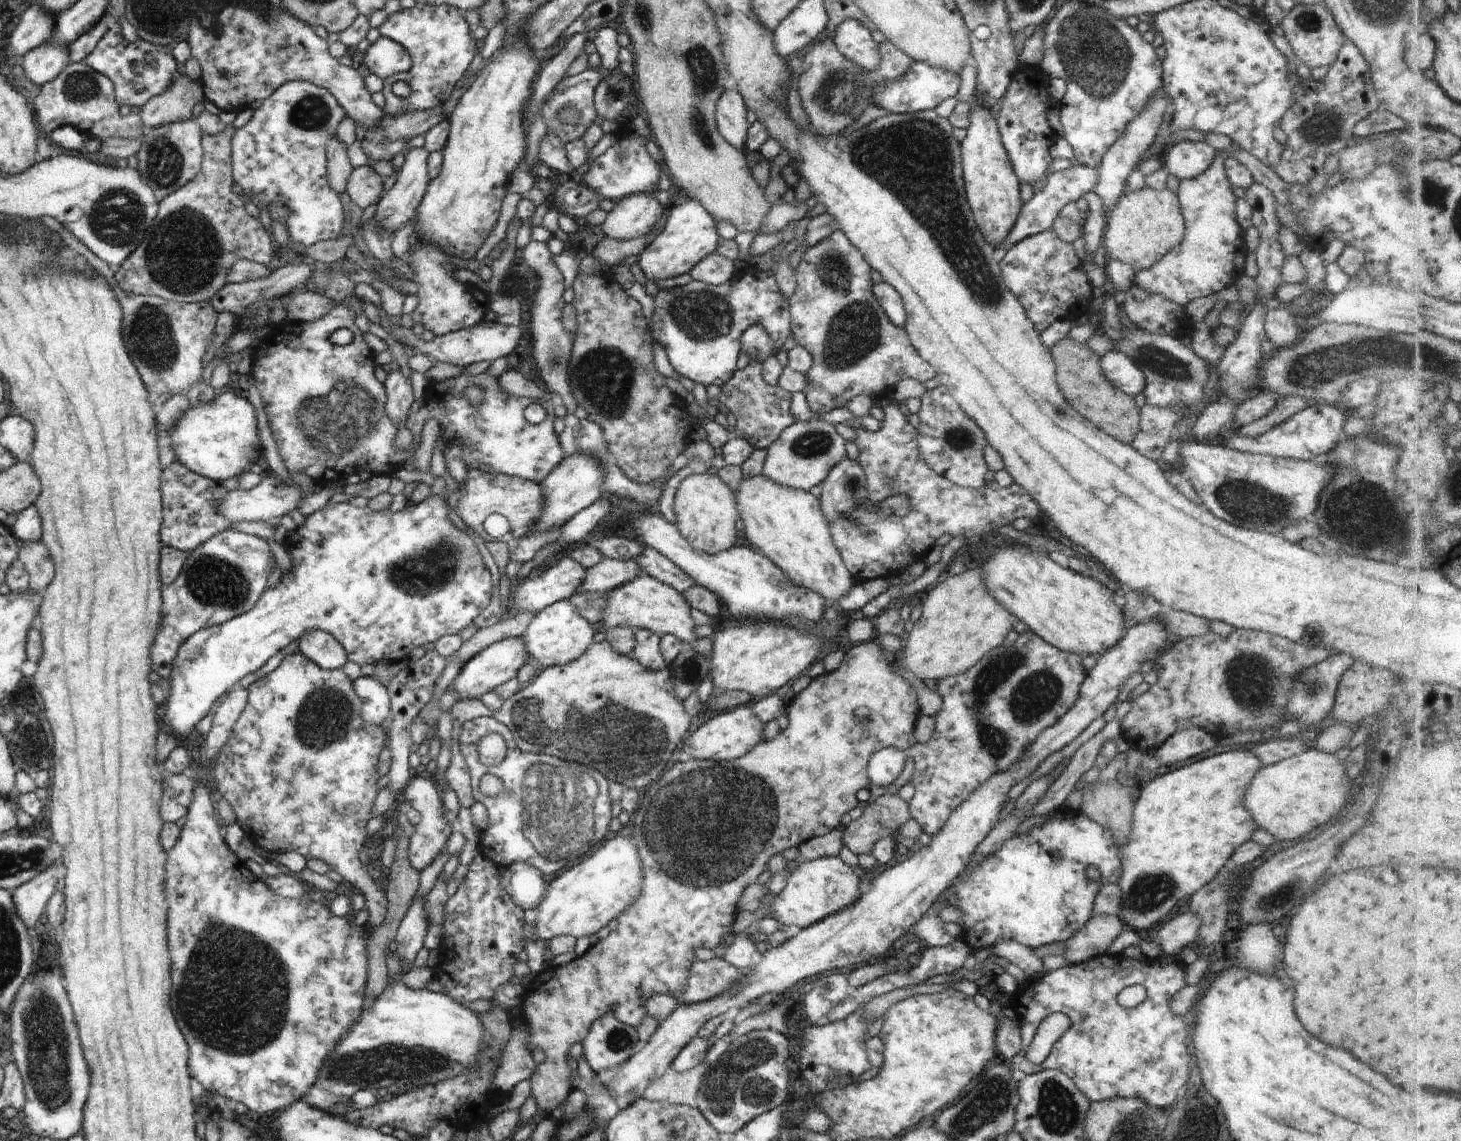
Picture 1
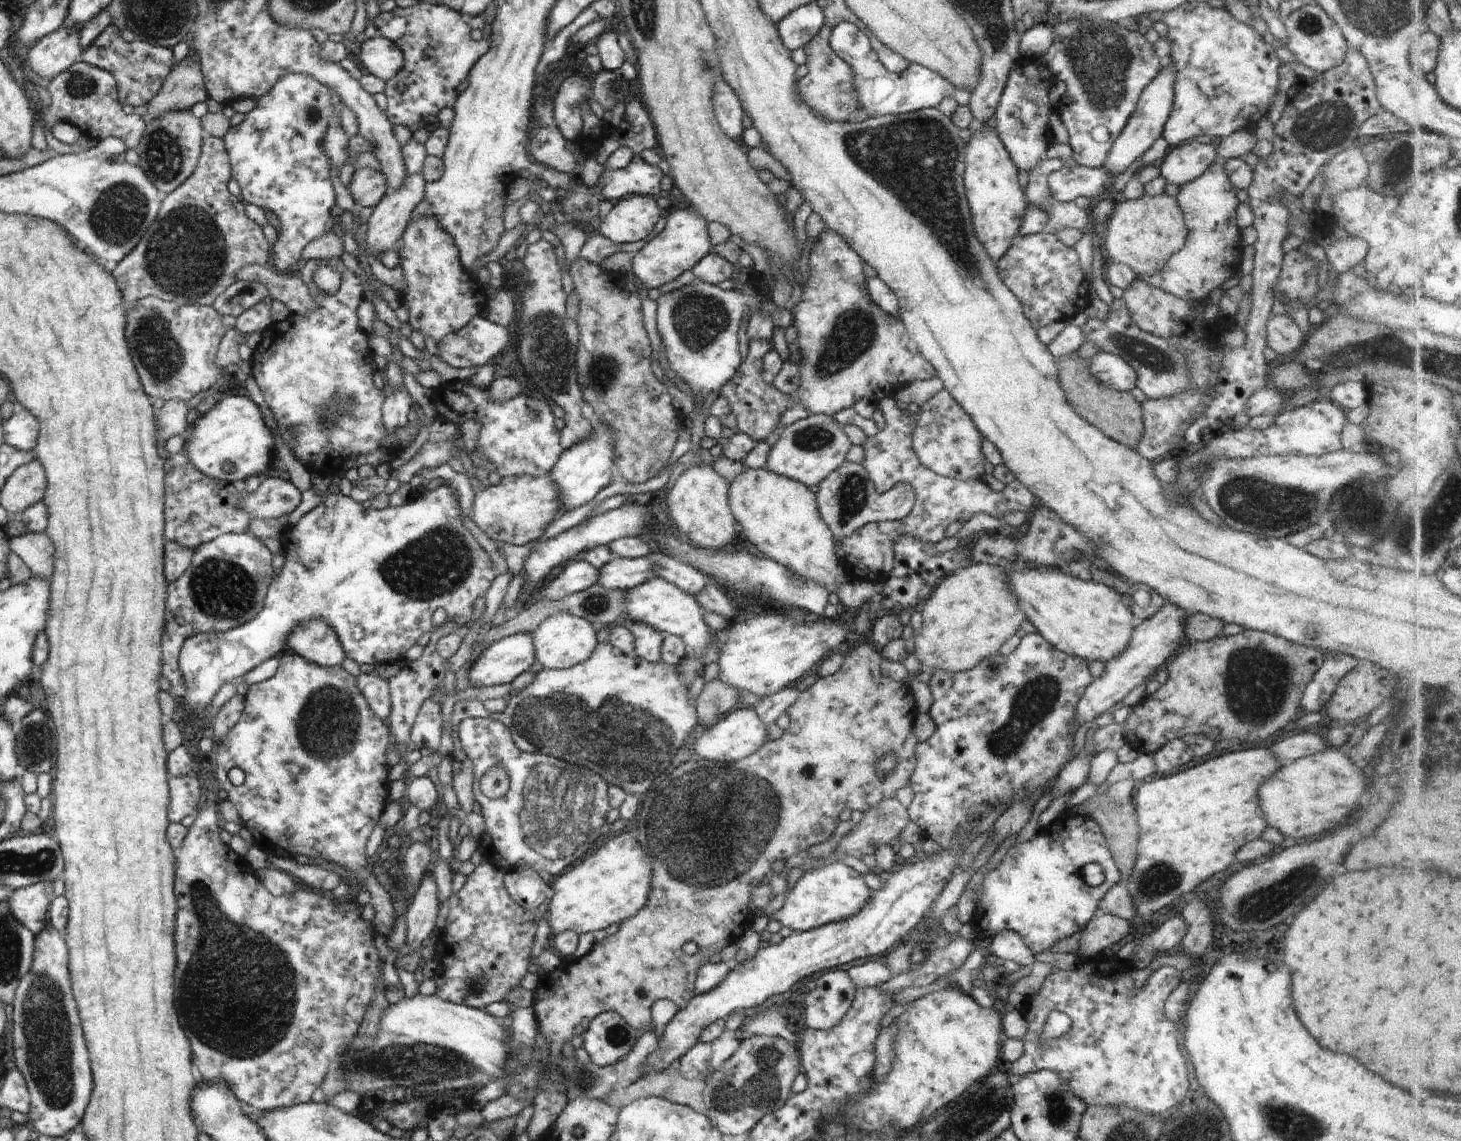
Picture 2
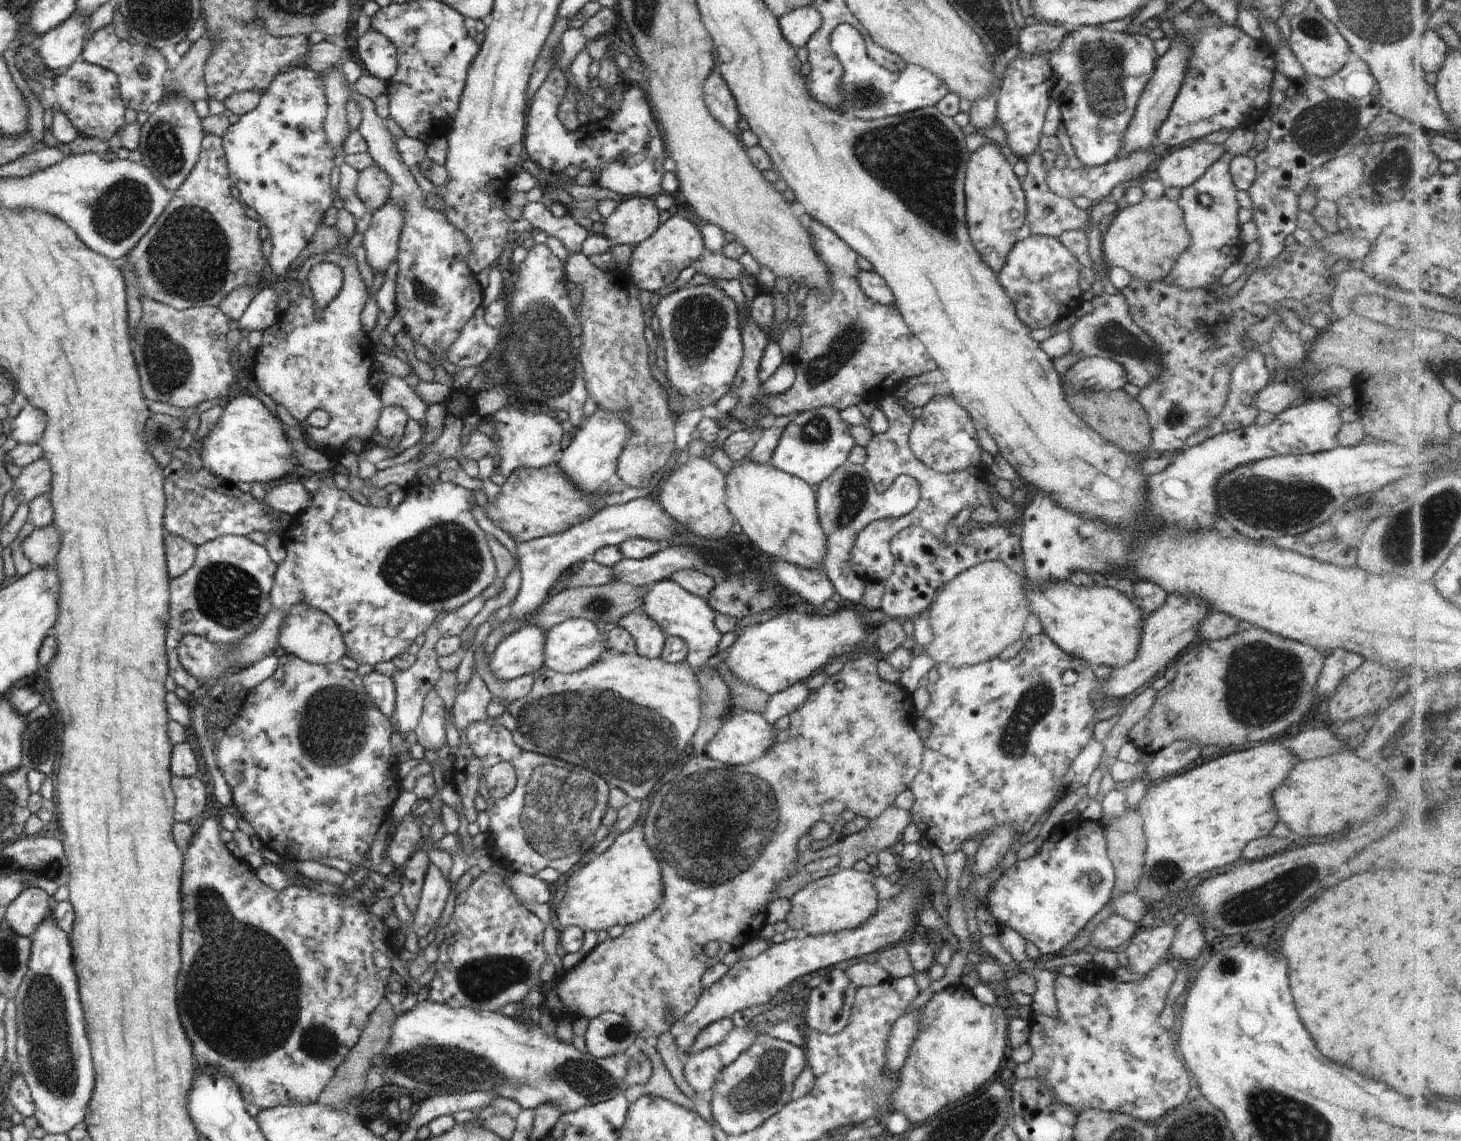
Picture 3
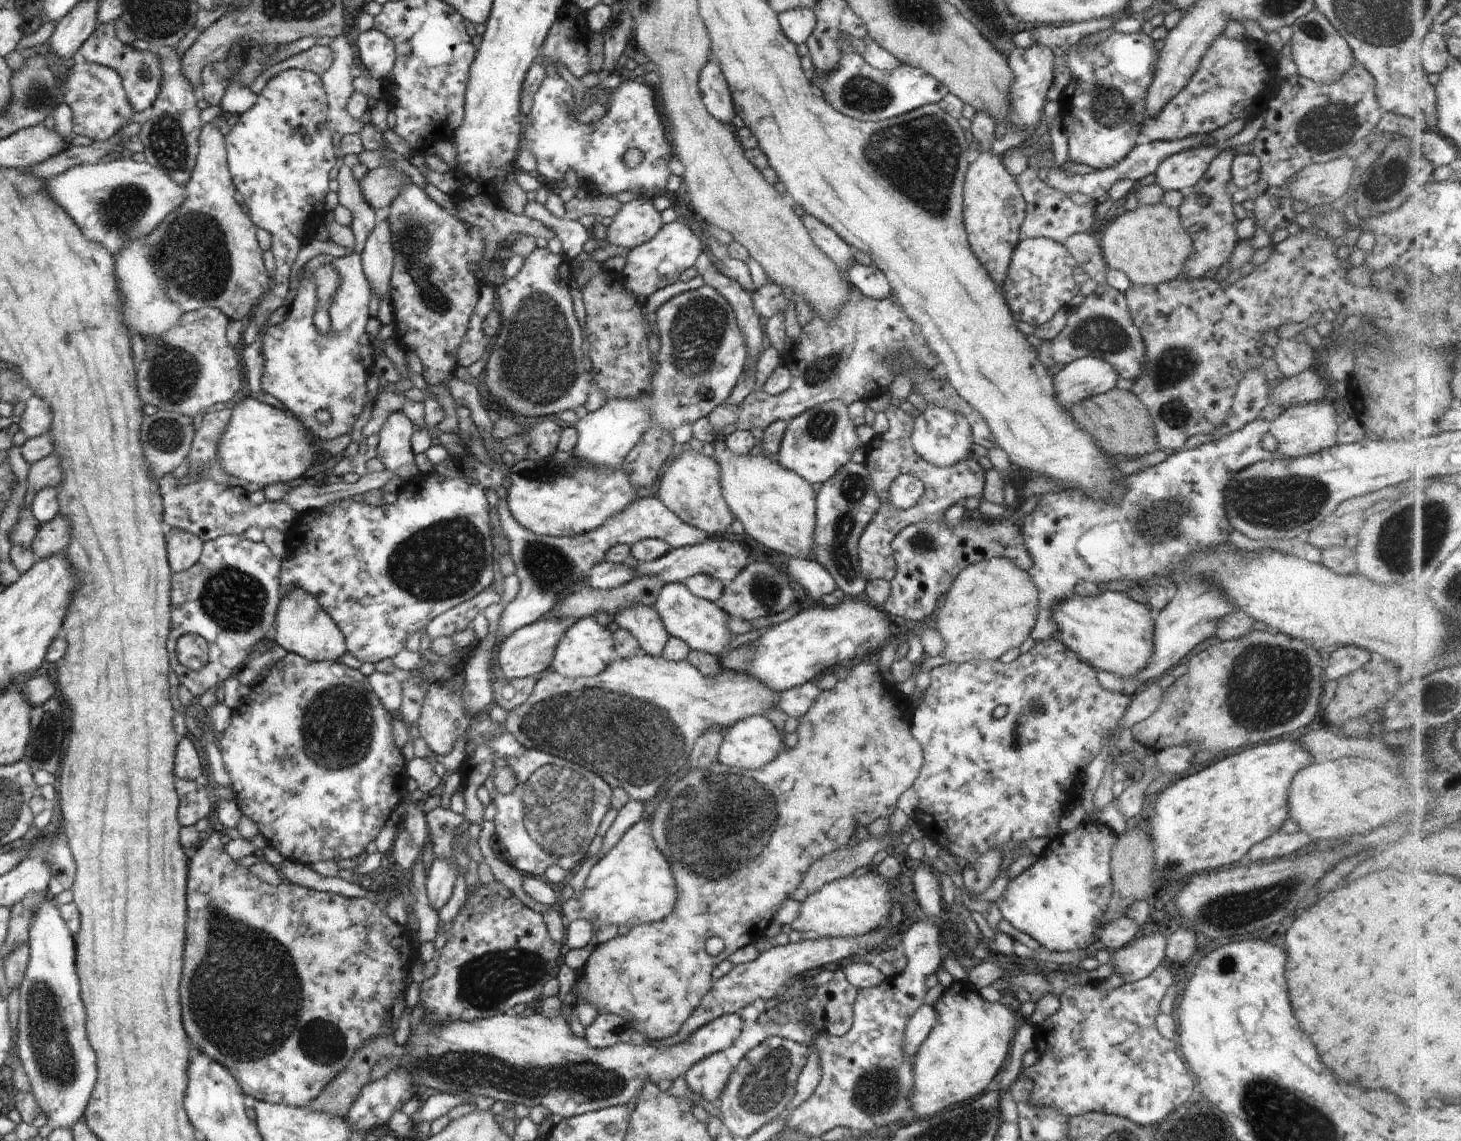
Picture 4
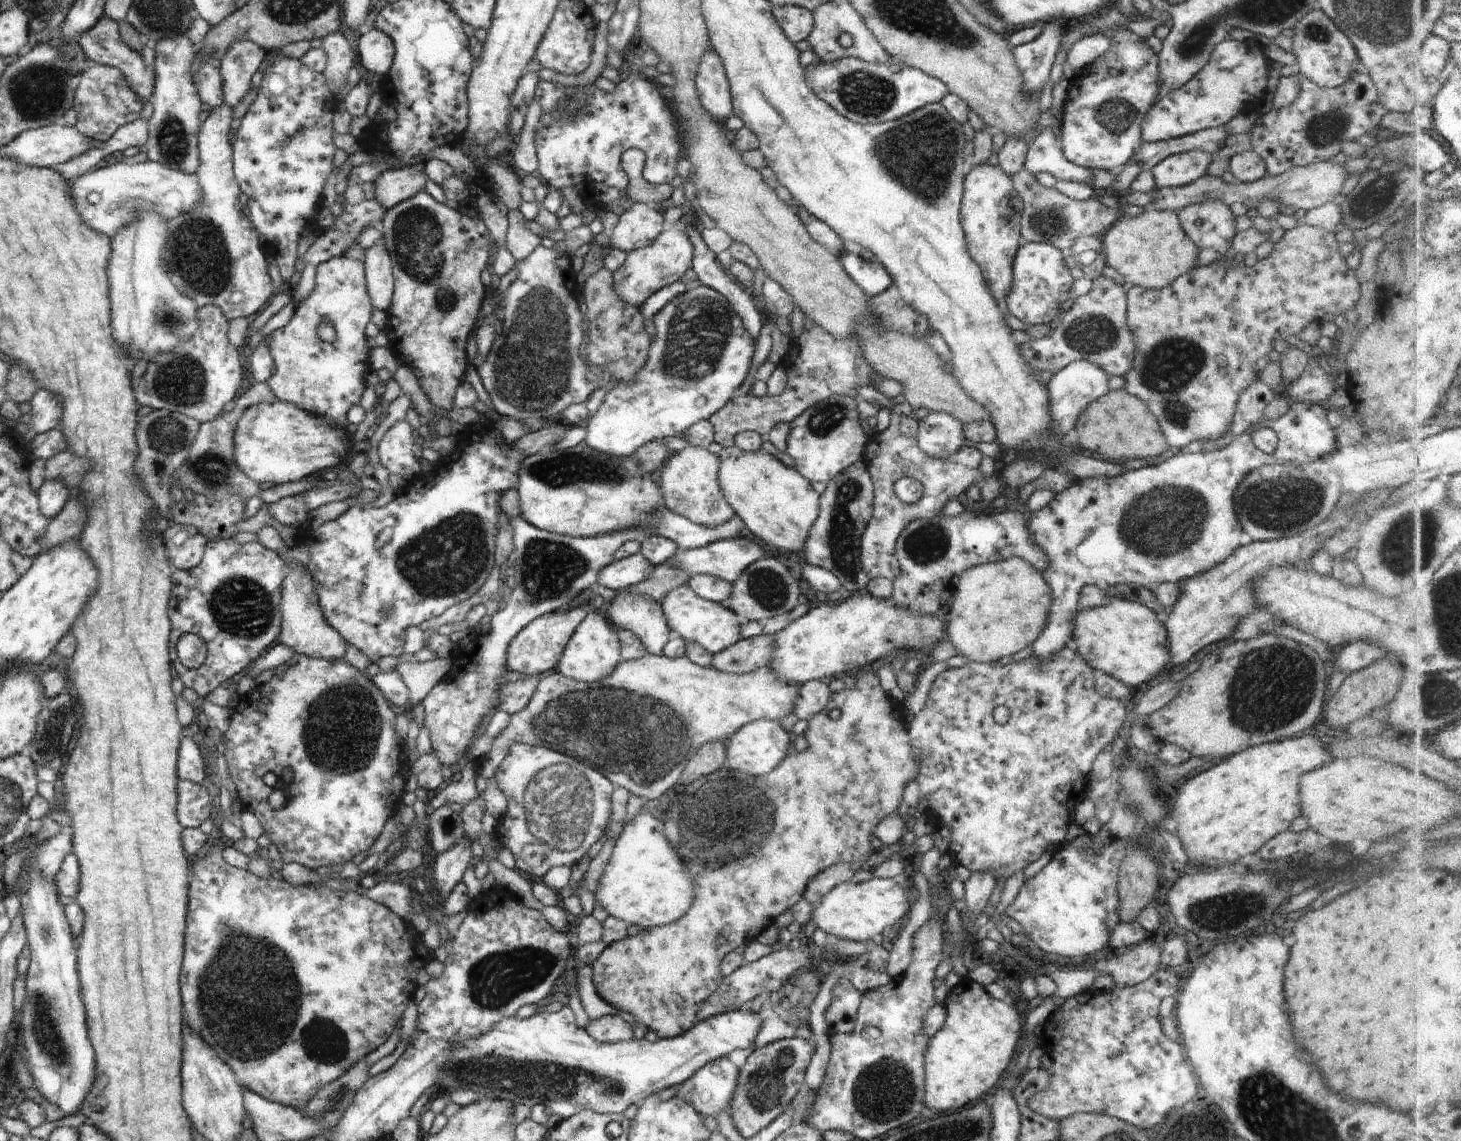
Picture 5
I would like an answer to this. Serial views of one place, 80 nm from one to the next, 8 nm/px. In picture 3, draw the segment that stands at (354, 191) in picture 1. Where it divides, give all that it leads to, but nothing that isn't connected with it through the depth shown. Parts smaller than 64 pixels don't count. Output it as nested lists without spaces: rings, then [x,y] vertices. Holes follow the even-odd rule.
[[[374,164],[359,171],[356,190],[363,203],[372,210],[390,202],[392,179],[378,165]]]

